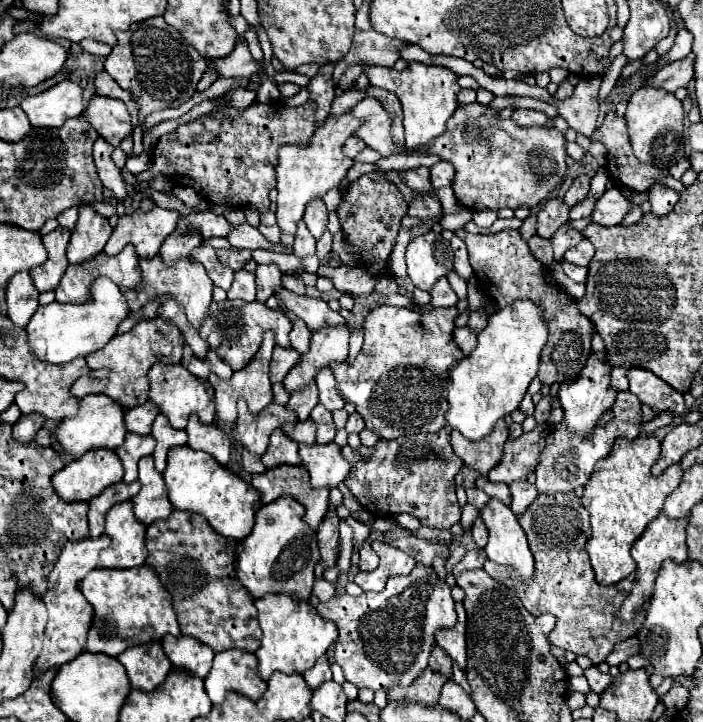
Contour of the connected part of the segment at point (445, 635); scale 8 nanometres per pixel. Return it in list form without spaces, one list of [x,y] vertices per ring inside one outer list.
[[[456,604],[458,622],[454,628],[436,632],[436,644],[456,662],[462,670],[466,670],[466,612],[464,606]]]

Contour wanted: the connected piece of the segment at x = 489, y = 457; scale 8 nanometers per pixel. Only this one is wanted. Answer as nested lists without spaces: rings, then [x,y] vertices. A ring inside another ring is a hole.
[[[500,422],[496,426],[496,430],[480,442],[468,442],[460,432],[454,430],[452,432],[452,450],[456,452],[456,456],[462,458],[464,466],[478,470],[486,478],[488,472],[500,462],[506,440],[508,440],[508,428],[504,426],[504,422]]]

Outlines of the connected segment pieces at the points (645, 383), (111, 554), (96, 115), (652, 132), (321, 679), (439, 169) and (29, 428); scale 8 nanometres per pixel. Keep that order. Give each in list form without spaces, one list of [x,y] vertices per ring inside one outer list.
[[[632,368],[626,372],[626,378],[630,380],[630,392],[642,404],[654,408],[656,412],[672,410],[674,416],[682,416],[686,412],[684,396],[658,376],[652,376],[652,372],[642,368]]]
[[[122,502],[110,508],[104,534],[110,536],[112,542],[106,550],[100,552],[100,568],[138,568],[144,564],[146,526],[136,520],[130,502]]]
[[[94,96],[84,116],[112,146],[118,146],[126,136],[132,136],[132,116],[122,100]]]
[[[642,86],[632,94],[624,118],[628,122],[628,134],[630,134],[634,156],[640,162],[652,164],[654,168],[666,172],[670,166],[674,166],[684,158],[684,142],[686,142],[684,124],[682,124],[684,110],[682,110],[682,102],[674,94],[666,90]]]
[[[322,656],[322,658],[314,664],[314,668],[310,668],[308,672],[304,672],[302,676],[304,676],[304,680],[306,680],[306,684],[308,684],[310,690],[316,690],[320,684],[332,680],[332,672],[330,672],[328,658]]]
[[[438,162],[430,168],[430,180],[434,188],[444,188],[452,184],[452,176],[456,174],[456,170],[452,168],[452,164],[448,162]]]
[[[26,414],[12,426],[12,438],[20,444],[28,444],[34,440],[36,432],[42,428],[44,418],[40,414]]]

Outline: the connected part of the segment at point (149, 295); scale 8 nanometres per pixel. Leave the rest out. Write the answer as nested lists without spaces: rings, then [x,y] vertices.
[[[154,256],[150,260],[142,258],[140,268],[142,268],[142,288],[140,290],[122,290],[122,294],[126,296],[130,312],[138,312],[146,302],[150,302],[150,300],[154,300],[158,296],[168,296],[168,298],[176,300],[182,306],[182,310],[188,316],[188,322],[196,330],[200,330],[200,326],[202,326],[202,322],[204,322],[206,314],[208,314],[208,306],[212,302],[212,288],[214,288],[214,284],[208,278],[204,266],[190,260],[190,258],[182,258],[182,260],[176,262],[176,266],[166,268],[162,258]]]

